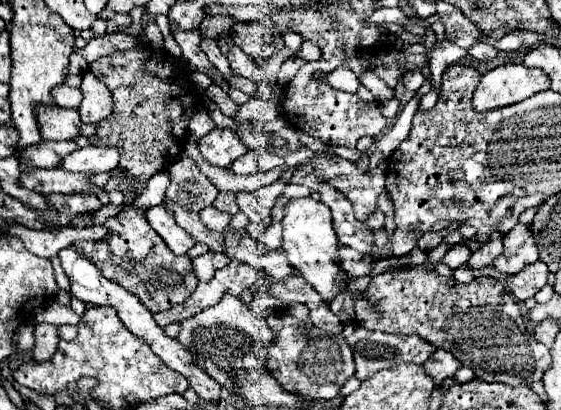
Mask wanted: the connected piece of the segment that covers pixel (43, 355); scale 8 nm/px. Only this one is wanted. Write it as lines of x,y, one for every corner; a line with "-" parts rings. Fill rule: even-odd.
41,323
35,327
35,347
33,347
33,359
35,361
47,361
53,357
59,343
59,327

